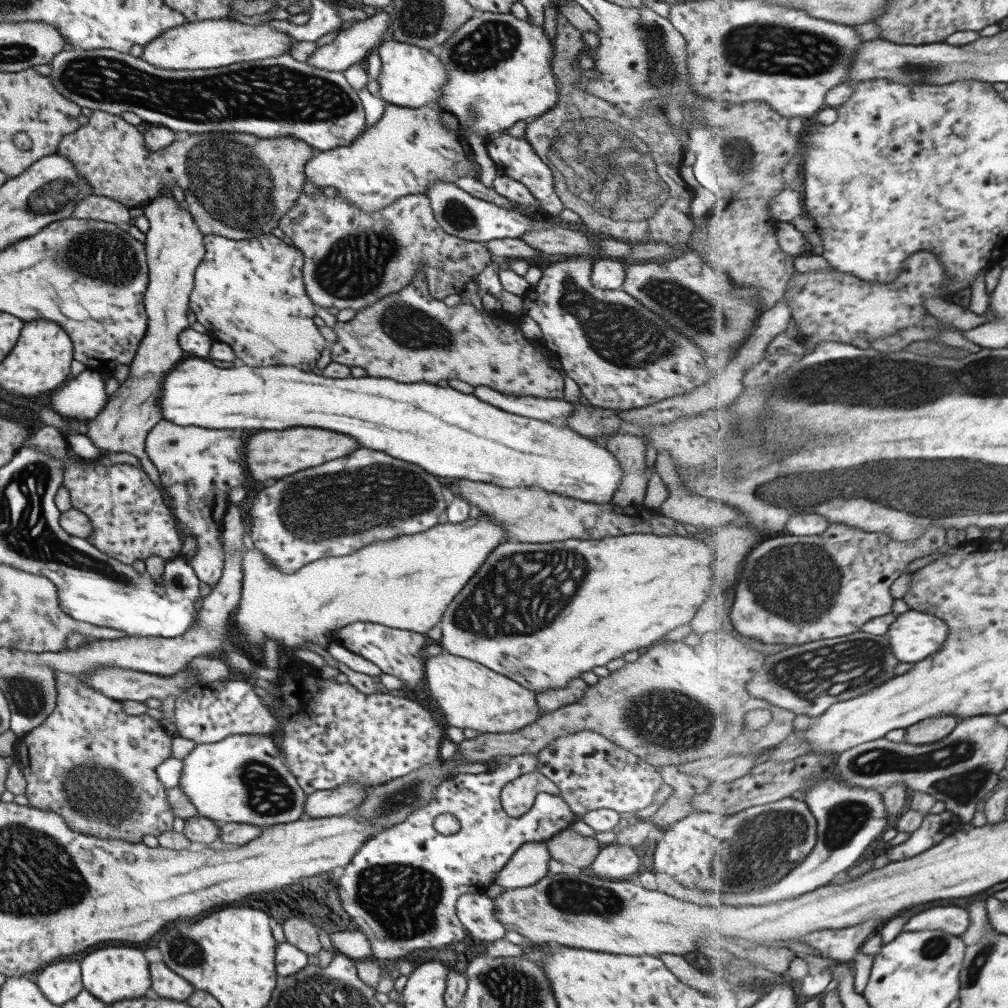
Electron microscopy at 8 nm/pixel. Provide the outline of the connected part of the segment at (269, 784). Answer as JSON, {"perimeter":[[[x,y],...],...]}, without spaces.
{"perimeter":[[[235,734],[220,742],[197,744],[184,757],[178,785],[190,797],[198,815],[218,824],[246,823],[268,827],[301,818],[307,794],[285,765],[273,734]]]}

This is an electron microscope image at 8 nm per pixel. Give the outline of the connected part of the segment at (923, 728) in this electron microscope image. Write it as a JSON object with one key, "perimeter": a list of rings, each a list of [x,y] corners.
{"perimeter":[[[938,715],[907,730],[906,742],[923,745],[935,743],[950,736],[959,726],[956,715]]]}

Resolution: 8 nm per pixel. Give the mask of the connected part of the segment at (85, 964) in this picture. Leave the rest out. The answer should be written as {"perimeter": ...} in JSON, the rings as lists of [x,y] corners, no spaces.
{"perimeter":[[[128,944],[102,948],[86,954],[80,964],[83,987],[107,1005],[122,999],[138,998],[151,994],[148,960],[144,957],[142,949],[128,948]]]}

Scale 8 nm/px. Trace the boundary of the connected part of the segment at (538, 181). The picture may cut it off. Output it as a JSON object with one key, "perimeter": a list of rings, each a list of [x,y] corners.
{"perimeter":[[[502,133],[486,143],[486,148],[498,172],[521,182],[536,197],[536,200],[541,204],[541,208],[548,214],[548,217],[557,218],[559,212],[565,209],[563,202],[555,193],[552,170],[538,158],[535,150],[526,141],[526,138],[514,138]]]}

